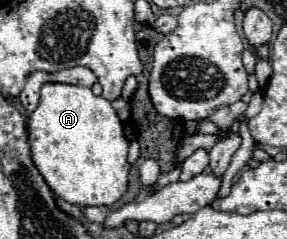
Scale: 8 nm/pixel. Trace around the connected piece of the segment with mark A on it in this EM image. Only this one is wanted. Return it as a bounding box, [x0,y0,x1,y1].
[30,82,128,206]

